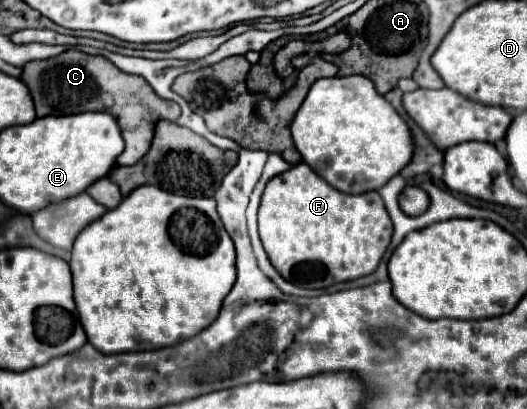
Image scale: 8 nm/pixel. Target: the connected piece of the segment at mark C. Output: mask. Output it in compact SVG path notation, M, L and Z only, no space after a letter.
M67 50L57 58L35 60L25 64L23 82L27 82L31 96L35 100L37 116L63 116L63 114L79 114L89 110L107 110L119 122L125 150L117 158L121 166L137 164L151 146L153 130L159 120L175 122L181 114L181 108L175 102L163 100L153 94L153 88L141 78L133 74L125 74L113 66L103 56L91 56L79 50Z

